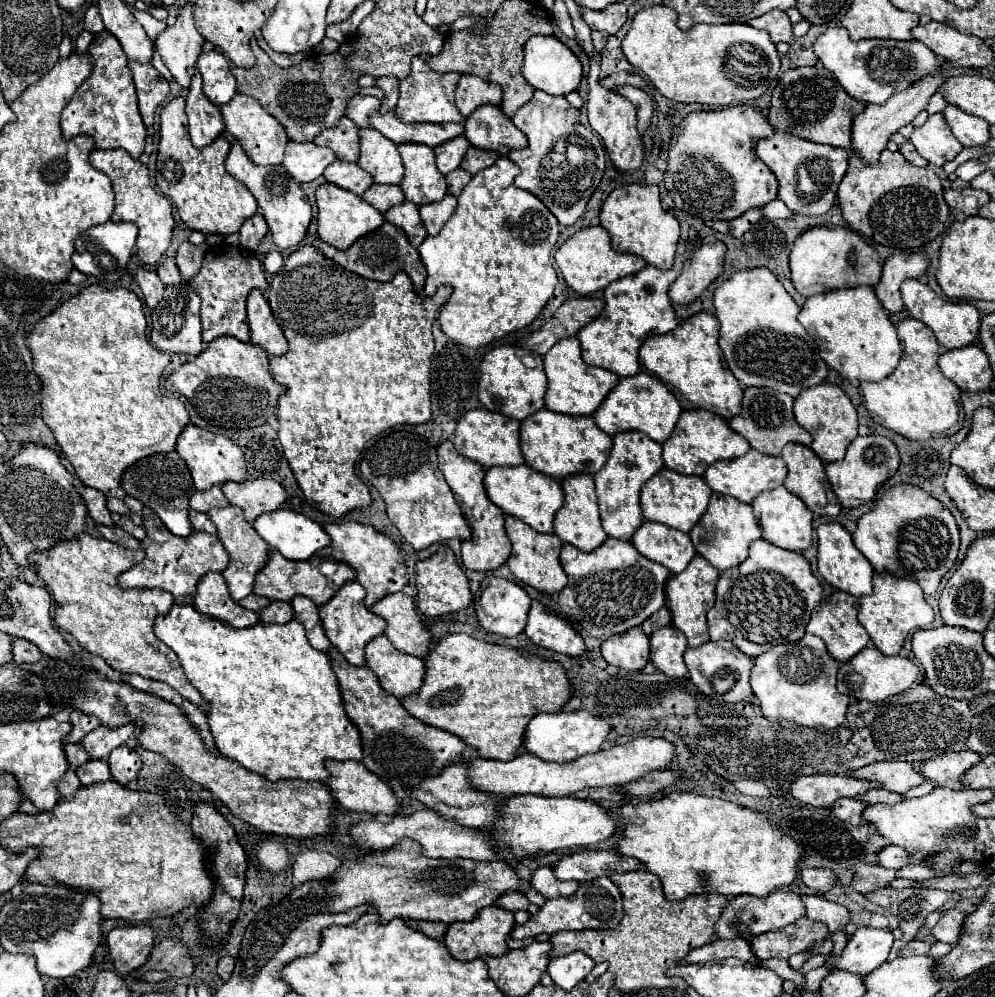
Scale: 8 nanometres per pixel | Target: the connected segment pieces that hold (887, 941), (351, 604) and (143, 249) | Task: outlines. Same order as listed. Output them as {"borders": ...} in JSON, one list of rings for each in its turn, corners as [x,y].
{"borders":[[[[858,928],[854,936],[848,940],[844,952],[838,958],[830,958],[828,964],[832,964],[834,968],[866,976],[888,960],[892,944],[892,930]]],[[[346,582],[328,604],[320,606],[320,618],[324,624],[326,636],[338,648],[338,652],[342,652],[344,658],[354,666],[366,666],[366,654],[364,654],[366,644],[382,636],[386,630],[386,620],[372,614],[364,606],[364,598],[366,598],[366,590],[358,582]]],[[[92,150],[90,164],[112,178],[112,188],[116,194],[116,208],[112,214],[112,222],[136,224],[138,226],[136,254],[144,264],[156,264],[170,246],[170,236],[174,228],[170,200],[152,188],[148,168],[138,160],[134,160],[132,156],[128,156],[124,150]]]]}

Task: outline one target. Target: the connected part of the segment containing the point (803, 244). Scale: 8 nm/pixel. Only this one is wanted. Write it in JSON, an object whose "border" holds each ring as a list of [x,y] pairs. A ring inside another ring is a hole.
{"border":[[[814,226],[802,232],[802,236],[798,236],[794,242],[790,252],[790,270],[794,288],[808,298],[812,294],[828,292],[840,286],[876,286],[880,280],[882,264],[876,250],[866,244],[858,232],[842,226]]]}

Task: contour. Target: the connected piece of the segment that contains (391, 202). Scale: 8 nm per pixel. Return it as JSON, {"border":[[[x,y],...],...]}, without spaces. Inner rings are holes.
{"border":[[[372,184],[362,194],[362,198],[370,202],[374,208],[378,208],[380,212],[386,212],[388,208],[404,202],[404,194],[400,186],[384,186],[384,184]]]}

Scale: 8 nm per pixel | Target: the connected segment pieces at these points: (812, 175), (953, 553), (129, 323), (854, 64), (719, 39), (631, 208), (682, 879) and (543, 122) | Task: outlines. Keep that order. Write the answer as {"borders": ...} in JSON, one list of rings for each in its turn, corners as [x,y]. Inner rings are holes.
{"borders":[[[[774,130],[770,138],[762,138],[756,144],[756,154],[762,162],[768,164],[768,168],[778,178],[778,198],[794,212],[798,214],[826,214],[836,200],[836,188],[840,180],[846,174],[850,154],[844,148],[824,146],[810,140],[804,140],[800,136],[794,136],[790,132]]],[[[898,484],[886,490],[878,504],[858,520],[852,538],[876,572],[916,580],[926,596],[938,590],[942,576],[956,564],[960,546],[960,530],[950,510],[912,484]]],[[[90,284],[80,294],[60,304],[50,316],[34,326],[26,344],[34,354],[34,370],[42,378],[42,418],[52,428],[66,460],[84,482],[106,494],[108,510],[130,514],[124,504],[120,478],[134,462],[158,454],[172,452],[176,440],[190,424],[188,410],[178,398],[162,396],[158,388],[160,374],[170,364],[170,354],[154,348],[146,338],[146,318],[140,298],[126,290],[106,290],[100,284]]],[[[842,26],[828,28],[824,34],[820,34],[814,42],[814,54],[818,60],[828,68],[840,86],[856,100],[860,102],[886,102],[892,92],[908,88],[910,82],[920,80],[922,76],[928,76],[930,72],[936,72],[940,68],[938,58],[930,48],[926,48],[918,40],[908,42],[894,42],[894,40],[850,40],[848,30]]],[[[664,4],[642,8],[622,40],[622,52],[628,62],[638,68],[656,88],[670,100],[690,104],[710,104],[716,108],[734,106],[744,100],[762,96],[776,80],[780,70],[780,58],[770,36],[748,24],[694,24],[690,30],[680,30],[676,24],[676,12]]],[[[624,184],[610,192],[600,210],[600,226],[610,234],[612,248],[642,256],[656,268],[670,268],[676,244],[680,240],[680,224],[674,216],[662,210],[660,192],[654,184]]],[[[672,792],[656,802],[628,802],[620,808],[618,816],[620,830],[624,822],[624,836],[620,834],[616,850],[624,856],[638,858],[646,870],[656,874],[662,880],[668,900],[684,900],[690,894],[704,892],[718,892],[724,896],[752,894],[764,898],[774,890],[790,886],[798,878],[798,866],[804,860],[802,844],[792,840],[770,816],[722,798]]],[[[536,90],[532,100],[518,108],[512,122],[528,138],[526,148],[508,152],[508,158],[522,168],[522,174],[516,176],[514,184],[536,194],[558,218],[560,226],[574,224],[584,214],[590,196],[602,180],[606,162],[602,140],[598,134],[592,134],[592,130],[582,126],[580,112],[570,106],[566,98],[550,96],[542,90]]]]}

